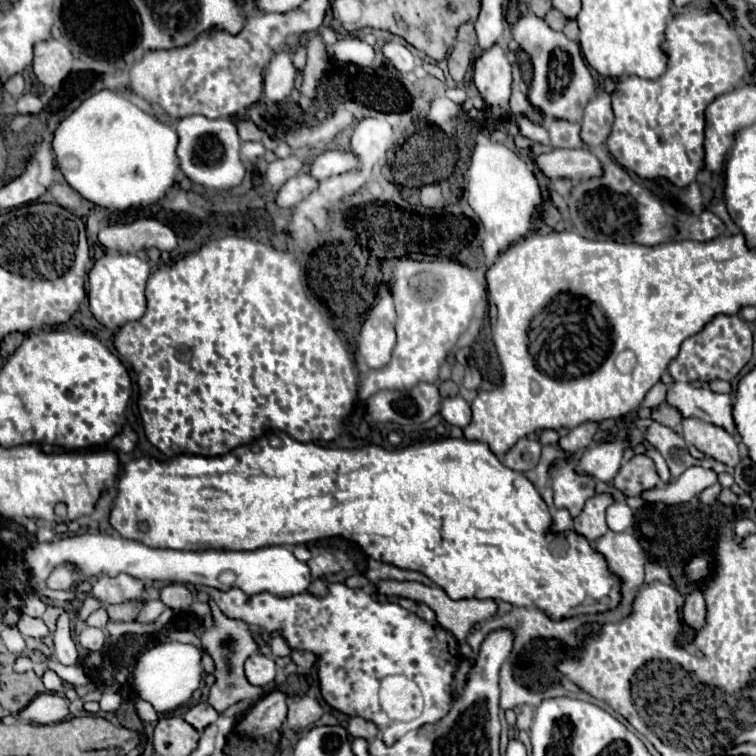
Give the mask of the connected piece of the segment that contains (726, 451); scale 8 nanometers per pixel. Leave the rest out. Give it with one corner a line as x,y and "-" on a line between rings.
694,417
682,419
682,435
706,457
712,457
730,467
740,463
740,449
738,449
736,437
712,423
706,423

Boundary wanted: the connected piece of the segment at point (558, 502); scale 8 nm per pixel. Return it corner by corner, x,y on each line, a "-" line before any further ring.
560,459
552,469
552,489
554,489
554,505
560,509
568,509
572,517
578,517
586,499
590,499
594,491
594,479
586,475
578,475
574,471
574,463

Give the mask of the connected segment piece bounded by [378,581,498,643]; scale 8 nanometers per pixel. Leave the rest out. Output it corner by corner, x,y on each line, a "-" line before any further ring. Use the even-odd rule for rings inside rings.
380,581
378,583
378,591
384,593
384,595
396,595
396,597
406,597
406,599
412,599
416,603
426,603
434,613
436,613
436,621
448,629
460,643
466,639
466,635
470,633
470,629
476,625
476,623
482,623
486,619
492,619
496,615
496,603
492,599
462,599
462,601
454,601
446,595
444,589
440,587
426,587
422,583
414,583
414,581

